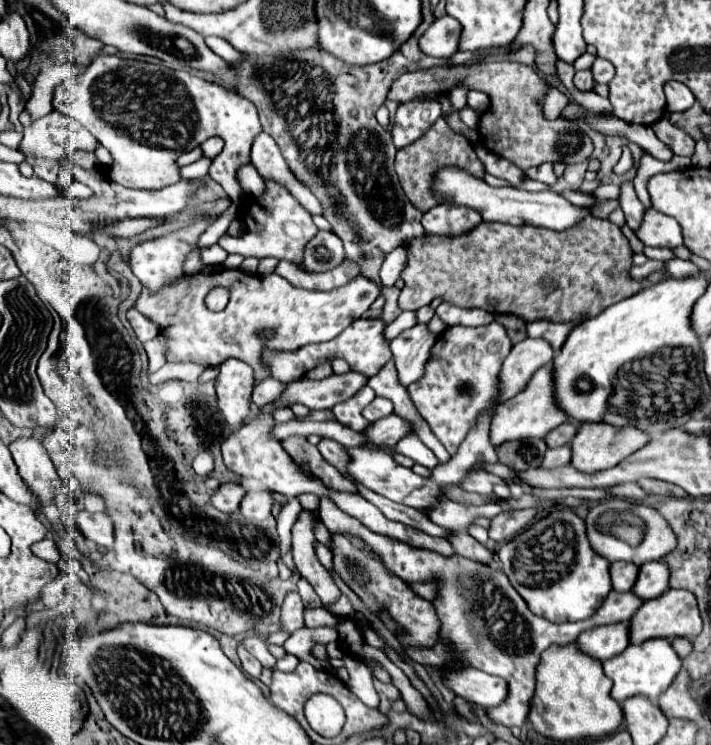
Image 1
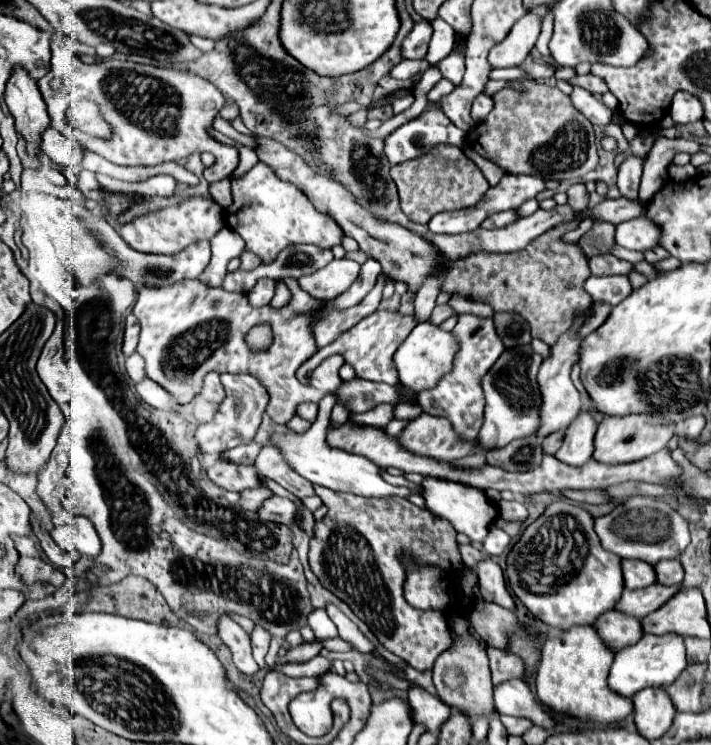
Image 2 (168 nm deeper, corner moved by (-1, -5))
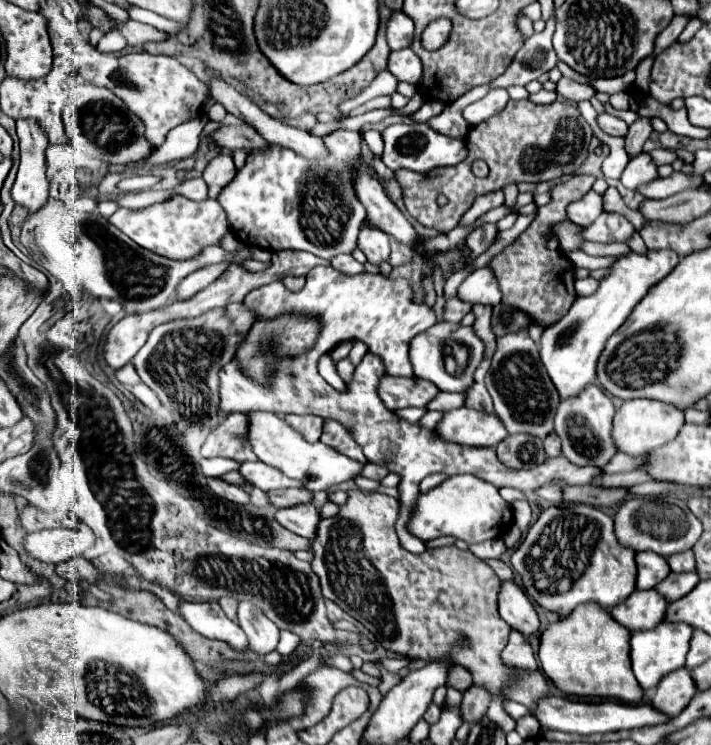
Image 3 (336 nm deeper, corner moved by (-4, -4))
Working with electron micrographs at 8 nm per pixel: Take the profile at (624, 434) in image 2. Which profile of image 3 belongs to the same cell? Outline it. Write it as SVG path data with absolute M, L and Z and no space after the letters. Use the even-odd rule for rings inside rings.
M647 398L625 400L613 420L613 440L617 442L621 452L629 456L643 456L655 446L669 442L669 438L675 438L683 424L685 424L683 408L677 408L667 402L659 402L659 400L647 400Z

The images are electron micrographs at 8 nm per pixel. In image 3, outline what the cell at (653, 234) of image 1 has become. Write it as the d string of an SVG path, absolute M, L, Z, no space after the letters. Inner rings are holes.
M603 212L593 224L581 228L581 238L591 242L625 242L633 230L633 224L625 216Z

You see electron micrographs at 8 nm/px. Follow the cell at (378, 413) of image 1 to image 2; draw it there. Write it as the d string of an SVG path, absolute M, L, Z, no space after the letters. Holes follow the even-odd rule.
M398 403L398 405L394 405L394 411L392 411L394 419L400 419L400 421L410 421L410 419L418 417L420 413L422 413L422 409L418 407L418 403L414 403L414 405Z

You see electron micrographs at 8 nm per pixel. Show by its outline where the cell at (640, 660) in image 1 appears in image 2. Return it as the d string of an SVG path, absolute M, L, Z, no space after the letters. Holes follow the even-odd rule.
M644 635L634 647L630 647L630 651L618 651L618 655L614 655L608 687L622 697L632 697L646 687L664 687L674 683L674 679L684 671L686 665L686 649L680 635Z

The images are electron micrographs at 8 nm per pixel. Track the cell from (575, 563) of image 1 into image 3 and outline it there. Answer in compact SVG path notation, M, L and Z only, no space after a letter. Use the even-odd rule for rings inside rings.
M569 504L569 506L551 506L539 520L531 526L523 544L515 548L511 556L511 566L523 580L523 590L533 598L541 608L557 612L561 618L571 614L575 606L583 602L597 602L603 608L613 608L617 602L623 602L635 590L635 552L621 546L615 536L613 518L601 512L599 508L587 504Z

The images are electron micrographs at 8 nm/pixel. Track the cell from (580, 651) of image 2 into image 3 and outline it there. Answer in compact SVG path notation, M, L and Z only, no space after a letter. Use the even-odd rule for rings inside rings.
M587 602L585 606L577 606L573 614L545 628L539 646L541 670L551 684L565 694L607 696L627 704L639 704L643 698L643 688L637 678L633 678L629 636L631 632L625 630L625 626L619 626L619 622L613 622L611 614L603 606Z

